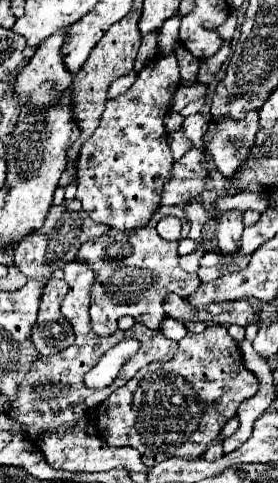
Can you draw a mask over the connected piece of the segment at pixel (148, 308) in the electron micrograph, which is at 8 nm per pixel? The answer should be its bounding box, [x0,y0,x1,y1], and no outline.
[77,207,201,335]

